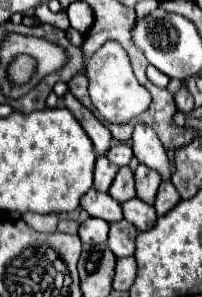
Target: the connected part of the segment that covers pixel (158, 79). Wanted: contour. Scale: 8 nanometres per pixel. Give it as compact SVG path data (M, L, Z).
M148 66L148 68L146 68L146 74L148 74L148 78L150 78L156 86L162 86L162 88L166 88L166 86L168 86L168 76L166 76L166 74L162 74L158 68Z

